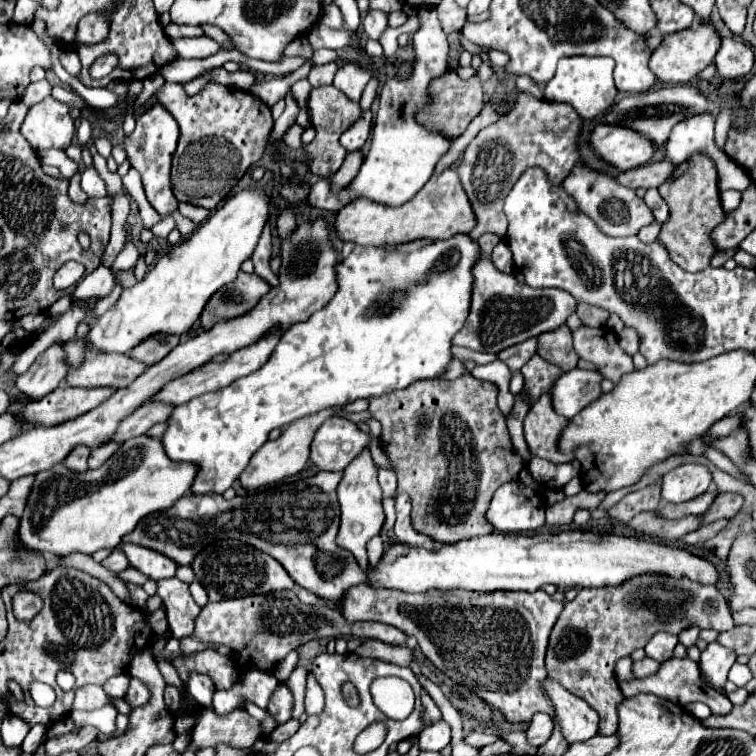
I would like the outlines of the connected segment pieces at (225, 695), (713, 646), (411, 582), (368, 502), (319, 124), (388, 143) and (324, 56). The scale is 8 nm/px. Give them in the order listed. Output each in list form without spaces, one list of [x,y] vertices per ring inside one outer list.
[[[244,671],[230,689],[214,693],[212,709],[218,717],[224,717],[234,709],[246,709],[246,703],[266,707],[276,683],[278,679],[270,671]]]
[[[710,643],[700,653],[700,661],[698,661],[704,683],[712,689],[722,689],[734,661],[736,661],[734,651],[722,647],[720,643]]]
[[[568,529],[560,533],[490,533],[482,537],[462,539],[458,543],[444,545],[440,551],[426,551],[420,547],[408,547],[402,543],[392,545],[380,559],[376,567],[366,571],[368,581],[374,587],[390,587],[408,593],[422,593],[430,589],[472,589],[472,591],[536,591],[546,583],[554,583],[556,587],[618,587],[626,583],[626,579],[634,579],[634,575],[670,575],[672,579],[694,579],[696,583],[716,585],[720,573],[712,561],[706,561],[688,549],[672,547],[656,543],[648,537],[632,537],[632,535],[614,535],[614,533],[592,533],[580,529]]]
[[[370,449],[362,451],[358,459],[352,459],[348,467],[344,469],[344,477],[337,487],[337,497],[342,509],[340,517],[340,531],[336,537],[336,543],[344,549],[348,549],[360,567],[366,567],[368,555],[366,555],[366,543],[380,533],[384,523],[384,509],[382,509],[382,491],[378,485],[378,467],[370,457]]]
[[[324,85],[324,87],[312,89],[310,97],[308,97],[308,109],[310,109],[312,127],[316,129],[314,141],[306,147],[306,151],[308,151],[308,167],[310,167],[310,171],[314,175],[326,177],[326,175],[330,175],[330,173],[340,169],[340,165],[344,161],[344,149],[340,147],[338,139],[350,125],[354,125],[354,121],[360,117],[362,111],[360,111],[358,103],[352,103],[334,85]]]
[[[424,7],[424,9],[418,9],[418,15],[422,21],[422,27],[414,33],[414,39],[412,39],[412,49],[416,51],[414,59],[410,61],[412,73],[408,77],[392,75],[390,79],[384,81],[380,89],[380,109],[374,121],[372,147],[358,175],[346,189],[340,189],[338,193],[330,193],[328,181],[320,179],[308,195],[310,205],[324,211],[338,211],[348,201],[360,195],[374,199],[378,203],[386,203],[386,205],[402,205],[424,187],[424,183],[434,173],[436,163],[452,147],[454,139],[446,139],[446,135],[434,135],[434,131],[426,131],[426,127],[422,127],[414,119],[414,111],[422,111],[422,107],[426,107],[432,99],[428,91],[430,81],[434,77],[442,77],[442,73],[448,71],[448,39],[440,27],[436,9]]]
[[[319,49],[314,51],[312,60],[314,65],[323,65],[337,59],[338,53],[330,49]]]

